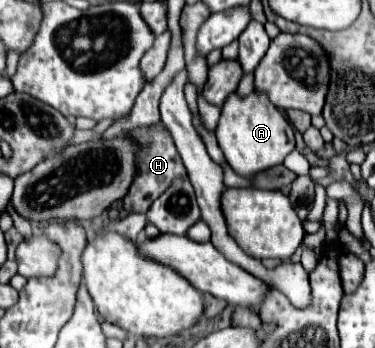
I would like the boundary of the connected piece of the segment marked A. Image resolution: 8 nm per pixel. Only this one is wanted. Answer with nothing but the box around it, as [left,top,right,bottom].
[216,92,294,178]

